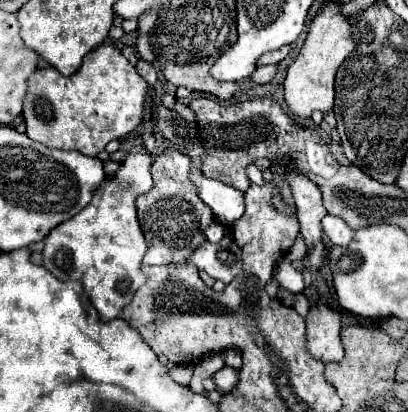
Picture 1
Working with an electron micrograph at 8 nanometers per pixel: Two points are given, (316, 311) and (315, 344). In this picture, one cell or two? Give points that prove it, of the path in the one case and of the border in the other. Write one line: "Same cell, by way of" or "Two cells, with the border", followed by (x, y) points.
Same cell, by way of (317, 344)

